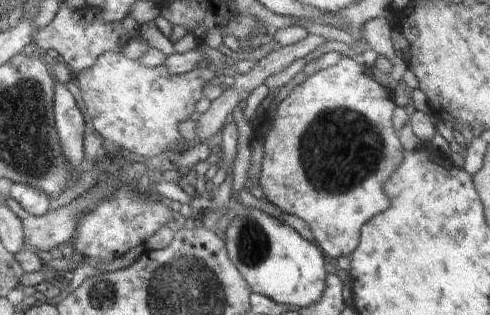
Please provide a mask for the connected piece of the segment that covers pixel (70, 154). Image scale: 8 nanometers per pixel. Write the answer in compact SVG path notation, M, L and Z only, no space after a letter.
M64 83L55 84L54 108L64 156L74 172L79 172L79 165L84 158L85 122L73 94Z

